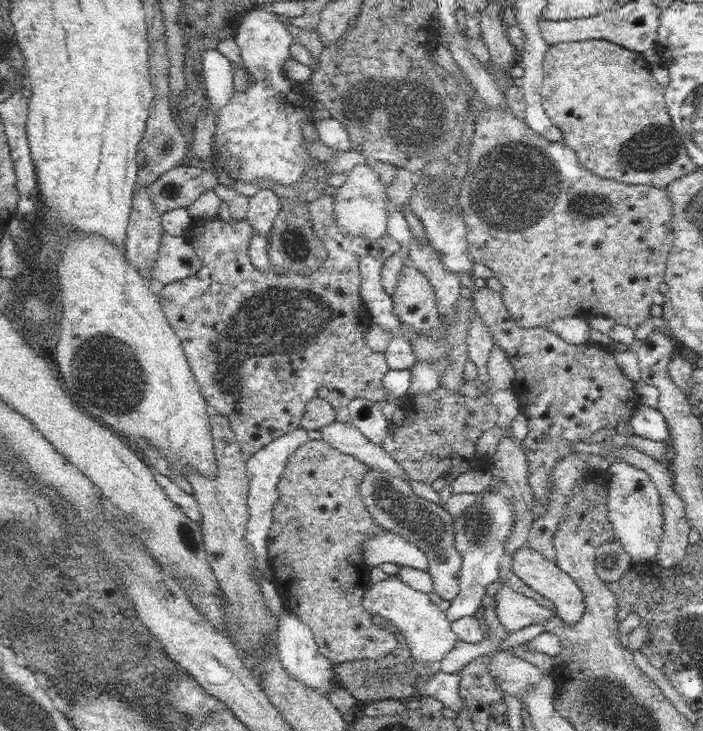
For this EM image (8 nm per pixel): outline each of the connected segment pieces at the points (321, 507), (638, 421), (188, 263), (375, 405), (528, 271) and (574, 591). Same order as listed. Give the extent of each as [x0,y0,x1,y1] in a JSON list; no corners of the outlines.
[[268,440,398,663],[628,403,671,444],[150,233,201,285],[348,398,388,446],[458,106,674,330],[509,543,586,625]]

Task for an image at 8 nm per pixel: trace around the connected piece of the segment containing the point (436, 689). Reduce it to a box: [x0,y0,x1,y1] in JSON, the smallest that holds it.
[416,671,463,714]

